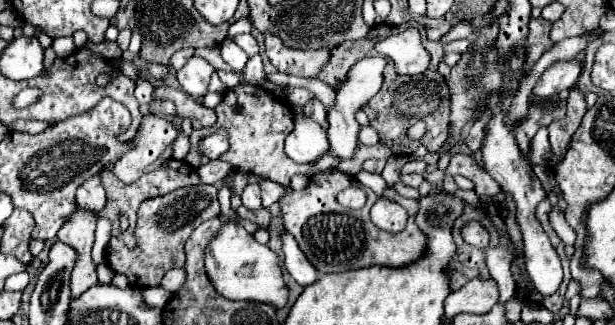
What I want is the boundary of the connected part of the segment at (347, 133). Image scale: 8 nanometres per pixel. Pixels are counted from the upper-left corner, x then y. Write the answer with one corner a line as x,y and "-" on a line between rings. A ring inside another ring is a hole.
373,56
373,58
363,58
357,64
353,64
347,72
347,80
343,80
337,88
335,88
335,102
333,106
327,108
327,136
331,142
331,150
341,156
341,158
353,158
355,154
355,146
357,146
357,134
361,130
361,126
355,120
355,114
359,110
363,110
363,106
367,106
367,102
381,90
383,84
383,68
385,68
387,60
381,56

